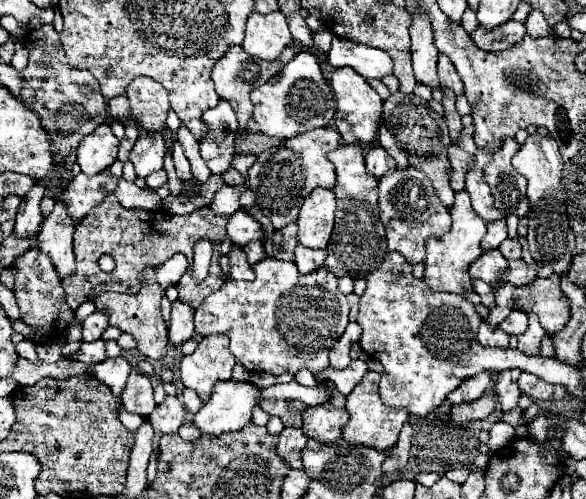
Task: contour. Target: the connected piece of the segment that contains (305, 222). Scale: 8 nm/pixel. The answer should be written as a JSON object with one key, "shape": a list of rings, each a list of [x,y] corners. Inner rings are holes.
{"shape":[[[315,189],[303,203],[299,211],[299,243],[311,249],[325,249],[335,219],[337,199],[335,193],[329,189]]]}

